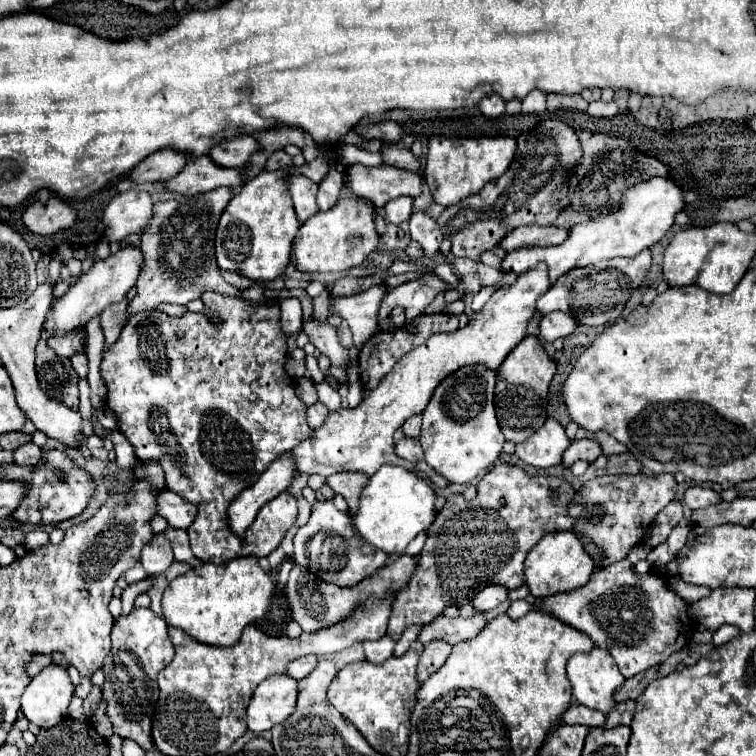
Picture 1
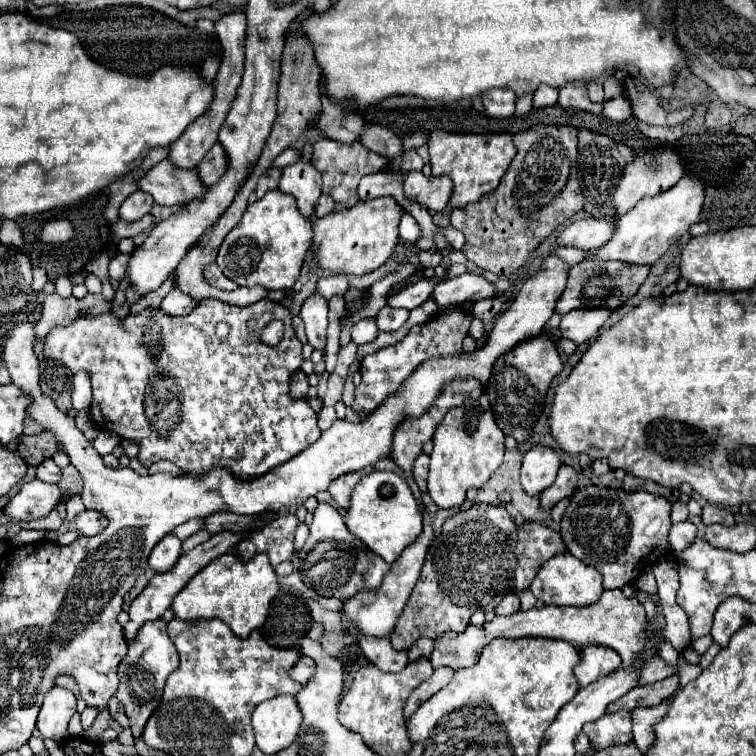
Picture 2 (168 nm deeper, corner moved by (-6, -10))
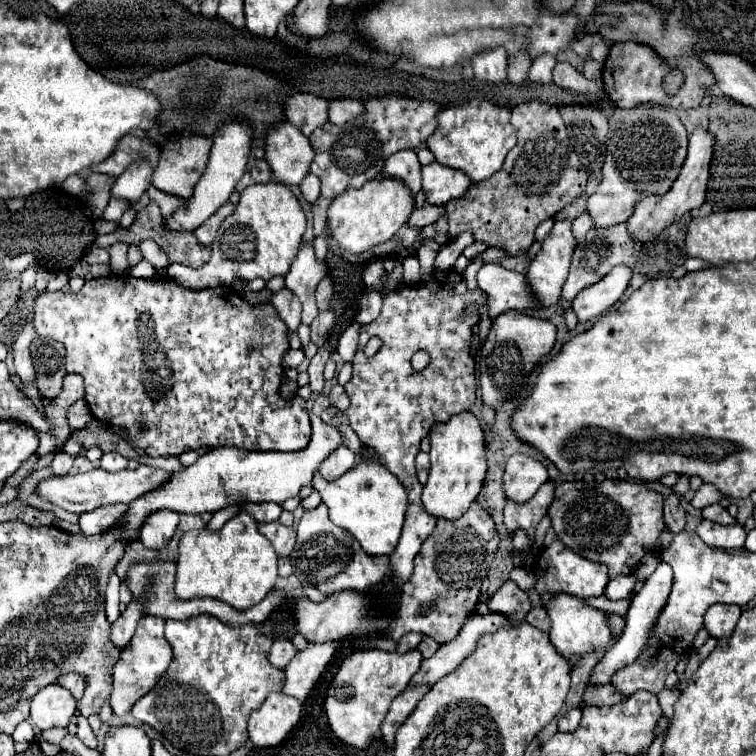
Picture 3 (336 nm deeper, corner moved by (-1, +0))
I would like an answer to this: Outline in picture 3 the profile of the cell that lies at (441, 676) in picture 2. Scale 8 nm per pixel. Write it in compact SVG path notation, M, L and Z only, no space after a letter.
M421 685L421 687L407 687L393 703L391 703L391 709L381 725L381 739L383 743L393 749L393 743L395 743L395 733L397 729L405 723L405 719L411 715L411 711L417 707L417 703L423 699L423 695L429 691L427 685Z

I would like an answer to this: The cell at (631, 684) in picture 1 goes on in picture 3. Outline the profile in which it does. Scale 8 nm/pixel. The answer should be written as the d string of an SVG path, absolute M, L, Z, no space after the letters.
M599 685L599 689L587 689L583 695L585 705L615 705L623 699L623 695L613 685Z

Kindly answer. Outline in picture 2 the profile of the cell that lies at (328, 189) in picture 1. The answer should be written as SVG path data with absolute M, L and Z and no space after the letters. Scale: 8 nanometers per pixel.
M320 195L318 205L316 205L316 217L324 217L324 215L332 213L332 211L334 211L334 207L336 207L336 203L332 201L332 197L330 197L330 195Z

